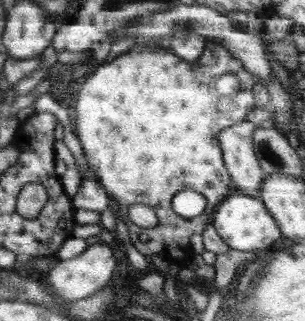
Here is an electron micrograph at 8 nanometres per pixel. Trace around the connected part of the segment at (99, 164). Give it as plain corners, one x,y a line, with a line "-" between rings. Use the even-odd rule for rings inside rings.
208,40
201,58
192,63
185,62
167,48
140,47
140,44
136,44
110,63
95,64
81,82
75,108
77,137
89,170
94,172
99,184
107,190
109,198
118,202
131,243
149,259
155,254
162,254
171,262
189,257
190,236
202,235
206,224
210,222
212,210
224,198
222,194
228,194
230,190
224,152
216,136
244,120
246,114
254,108
250,88
258,82
258,77
244,70
242,63
230,56
222,45
-
186,189
195,190
206,197
205,209
194,218
176,214
171,205
174,195
-
133,204
151,206
156,211
159,225
145,229
134,224
128,218
128,209

